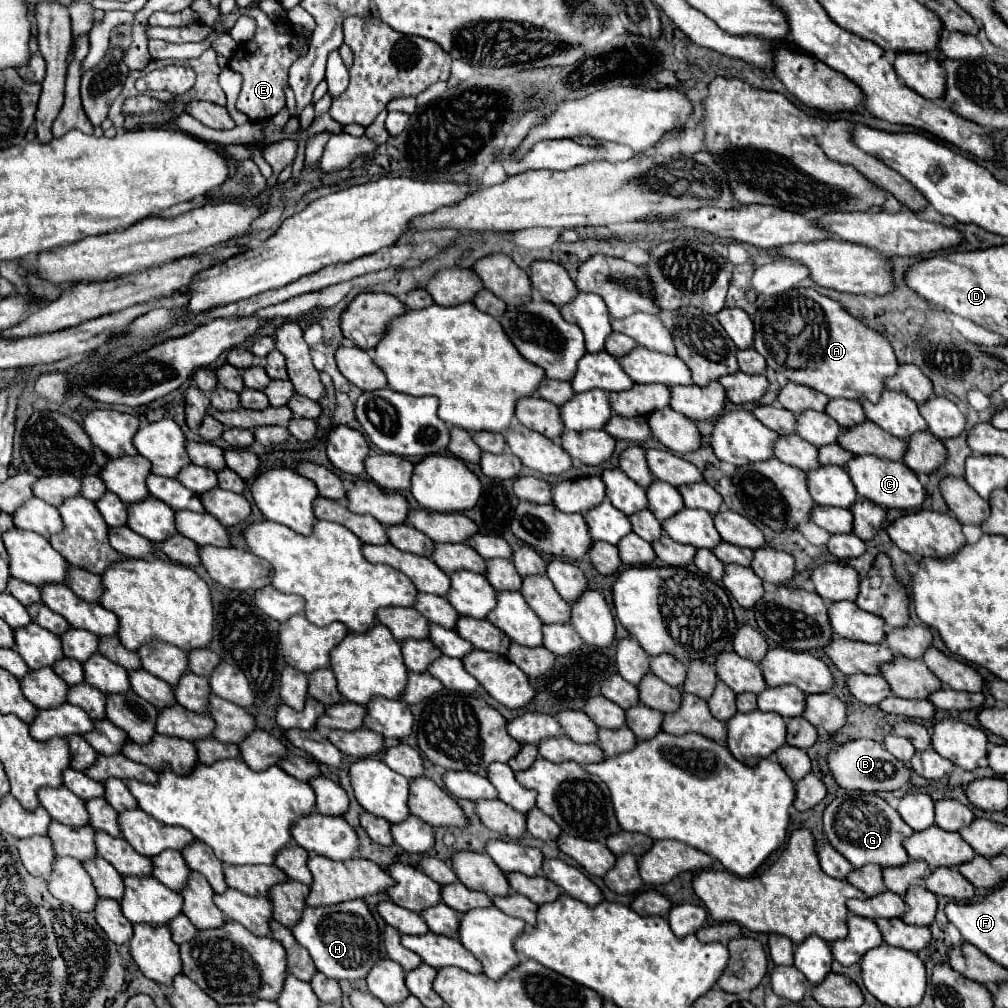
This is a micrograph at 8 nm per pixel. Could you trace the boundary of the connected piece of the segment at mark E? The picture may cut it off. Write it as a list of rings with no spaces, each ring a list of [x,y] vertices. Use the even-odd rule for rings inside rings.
[[[258,5],[246,7],[244,15],[256,21],[256,33],[250,41],[238,45],[228,63],[230,69],[242,75],[242,91],[236,101],[236,109],[248,115],[250,121],[266,121],[280,113],[280,109],[284,109],[284,87],[288,81],[288,69],[298,59],[298,53],[290,49],[290,37],[294,37],[294,31],[288,23],[272,21]]]

